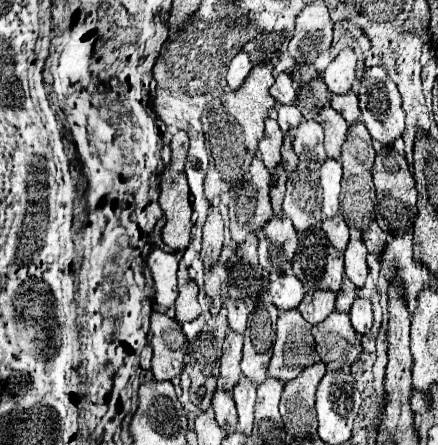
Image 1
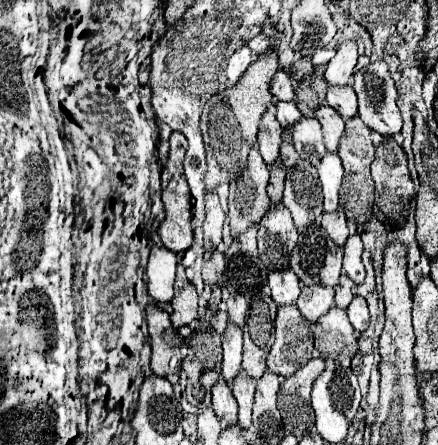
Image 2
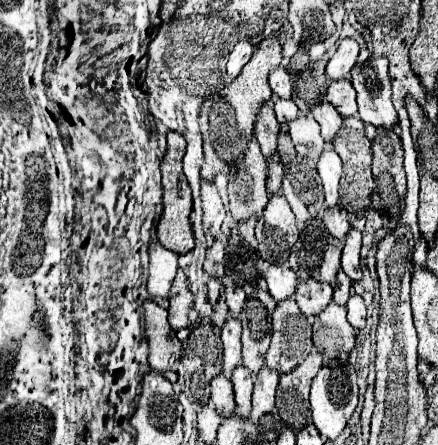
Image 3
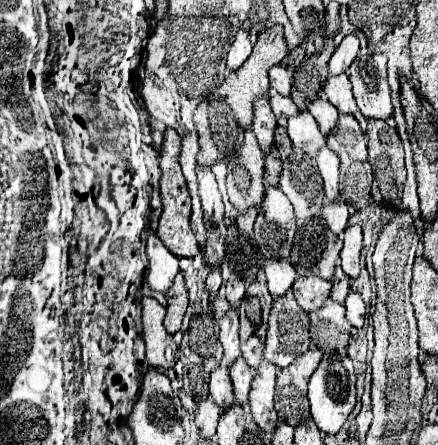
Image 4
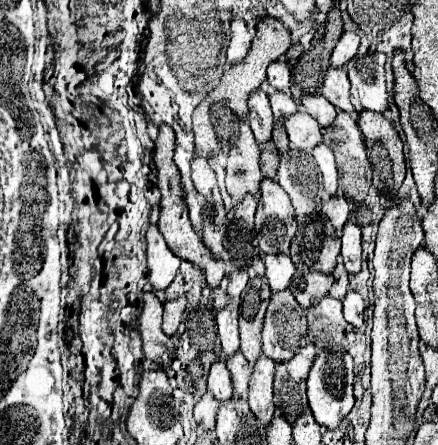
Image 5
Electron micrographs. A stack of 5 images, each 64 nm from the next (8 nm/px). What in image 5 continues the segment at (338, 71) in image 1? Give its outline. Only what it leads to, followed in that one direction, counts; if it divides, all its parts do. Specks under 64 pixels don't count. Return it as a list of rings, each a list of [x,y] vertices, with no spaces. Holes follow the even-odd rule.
[[[344,32],[332,52],[332,58],[330,58],[330,68],[338,70],[338,68],[344,68],[354,56],[356,56],[356,50],[360,46],[360,36],[356,32]]]

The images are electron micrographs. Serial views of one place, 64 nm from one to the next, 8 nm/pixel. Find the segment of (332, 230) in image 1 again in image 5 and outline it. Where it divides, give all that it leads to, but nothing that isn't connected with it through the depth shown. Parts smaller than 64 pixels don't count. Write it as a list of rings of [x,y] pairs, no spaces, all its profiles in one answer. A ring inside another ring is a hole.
[[[338,194],[338,196],[332,196],[330,200],[326,200],[322,204],[322,212],[328,216],[328,220],[332,222],[332,226],[336,228],[336,232],[340,232],[342,226],[346,224],[346,220],[348,220],[350,206],[348,206],[346,198],[342,194]]]

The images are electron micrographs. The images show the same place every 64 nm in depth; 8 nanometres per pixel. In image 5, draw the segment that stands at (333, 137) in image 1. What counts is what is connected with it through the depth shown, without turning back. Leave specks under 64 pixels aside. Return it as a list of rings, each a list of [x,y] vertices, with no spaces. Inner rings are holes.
[[[320,94],[304,96],[302,98],[302,108],[308,114],[312,114],[322,128],[328,128],[336,118],[336,108],[332,104],[328,104],[328,100],[324,100],[324,96],[320,96]]]

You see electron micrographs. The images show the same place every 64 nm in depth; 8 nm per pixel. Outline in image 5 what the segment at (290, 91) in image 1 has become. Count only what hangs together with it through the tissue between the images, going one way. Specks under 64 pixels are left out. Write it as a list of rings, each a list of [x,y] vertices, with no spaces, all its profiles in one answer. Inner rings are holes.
[[[276,60],[268,66],[268,82],[272,88],[280,90],[280,92],[288,92],[290,88],[290,68],[286,64],[286,60]]]

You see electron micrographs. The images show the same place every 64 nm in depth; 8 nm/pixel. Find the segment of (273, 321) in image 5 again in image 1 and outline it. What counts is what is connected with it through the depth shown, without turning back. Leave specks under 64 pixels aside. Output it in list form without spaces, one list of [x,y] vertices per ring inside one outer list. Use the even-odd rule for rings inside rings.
[[[298,310],[280,314],[272,352],[268,376],[274,376],[282,384],[294,380],[306,366],[316,362],[312,326],[300,316]]]

